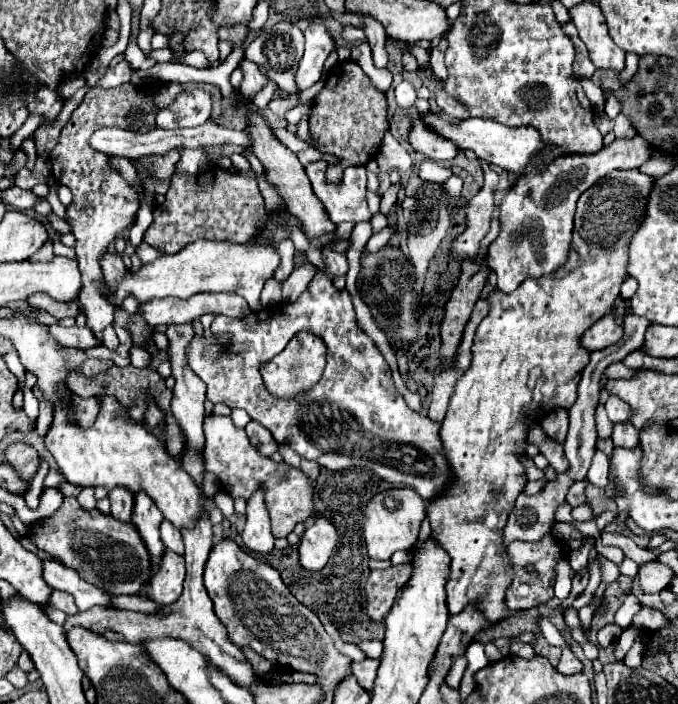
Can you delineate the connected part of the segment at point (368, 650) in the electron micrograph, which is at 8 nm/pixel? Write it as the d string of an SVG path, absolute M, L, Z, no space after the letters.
M342 634L340 638L342 638L344 642L354 642L354 644L358 644L368 658L380 658L380 654L382 654L382 642L380 642L380 640L364 640L364 638L348 636L348 634Z

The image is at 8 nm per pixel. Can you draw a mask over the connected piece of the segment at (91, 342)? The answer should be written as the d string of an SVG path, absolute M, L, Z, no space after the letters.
M50 324L46 326L48 334L52 338L56 338L58 344L62 346L68 346L68 348L92 348L92 346L98 346L96 338L92 338L92 332L88 332L86 328L78 328L78 326L72 326L72 328L64 328L60 324Z

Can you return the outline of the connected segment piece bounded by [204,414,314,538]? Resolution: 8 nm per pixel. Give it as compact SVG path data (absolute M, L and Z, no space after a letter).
M210 414L204 418L204 434L206 434L206 446L204 446L204 458L208 462L208 472L216 474L222 488L232 496L248 496L252 490L256 490L260 484L266 486L266 506L272 518L272 532L276 538L284 538L290 534L298 522L304 522L314 514L314 502L312 502L312 484L306 480L306 476L284 462L272 462L266 456L260 456L258 450L250 444L244 428L234 426L230 416L218 416Z

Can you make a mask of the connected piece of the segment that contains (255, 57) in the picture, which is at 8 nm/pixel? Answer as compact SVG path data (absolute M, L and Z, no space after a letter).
M278 22L276 26L262 30L258 38L250 42L244 56L256 64L262 64L268 70L268 76L278 84L278 88L290 94L290 92L298 92L292 70L296 70L296 62L300 62L302 52L304 52L304 34L290 22Z

